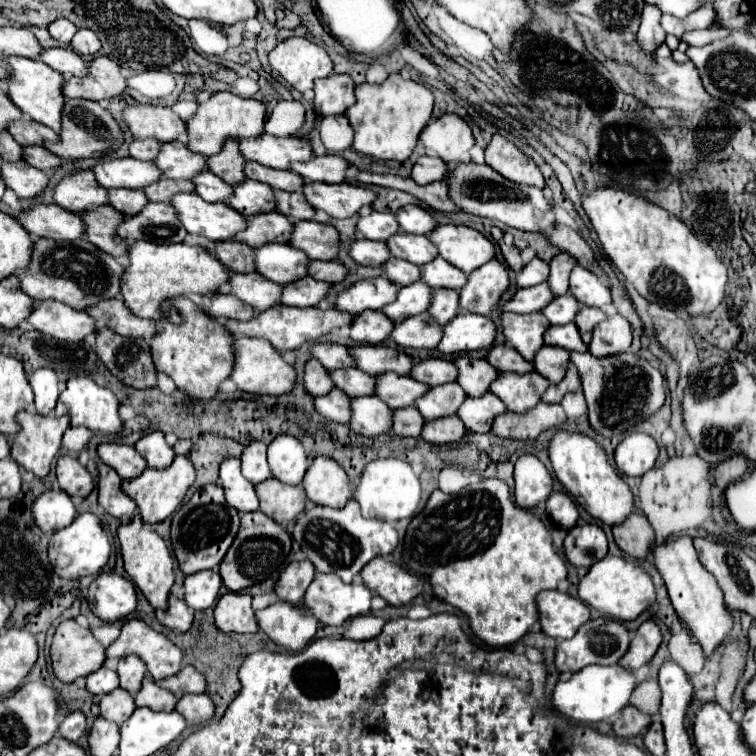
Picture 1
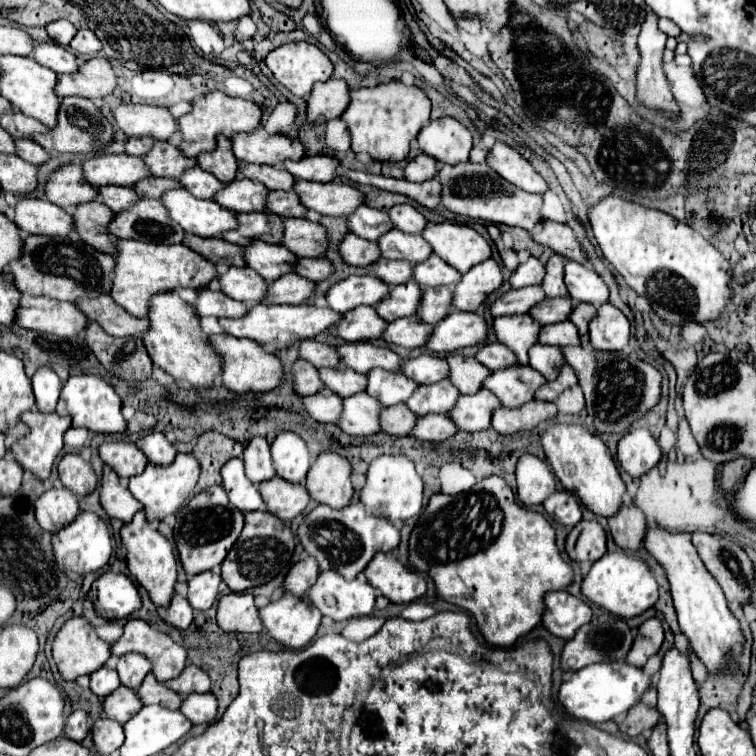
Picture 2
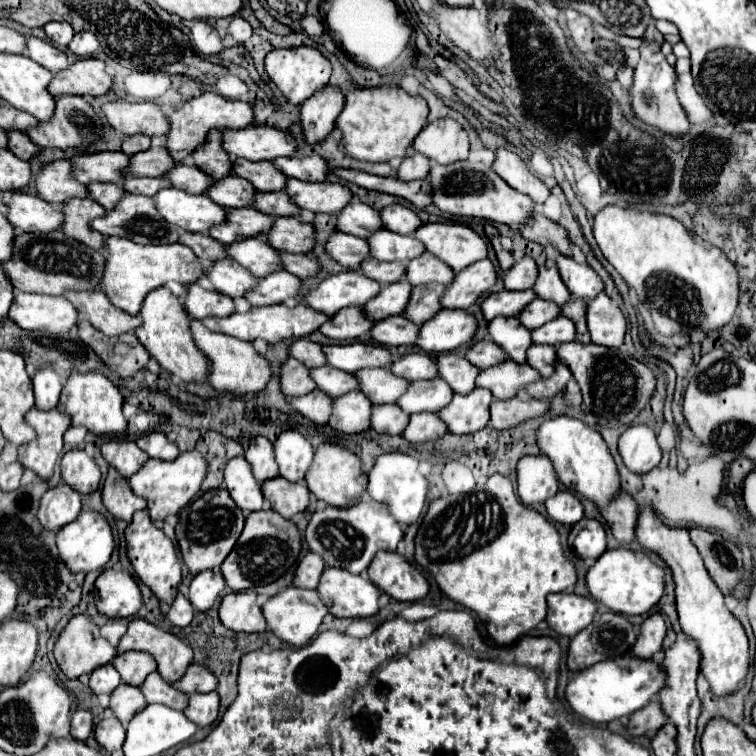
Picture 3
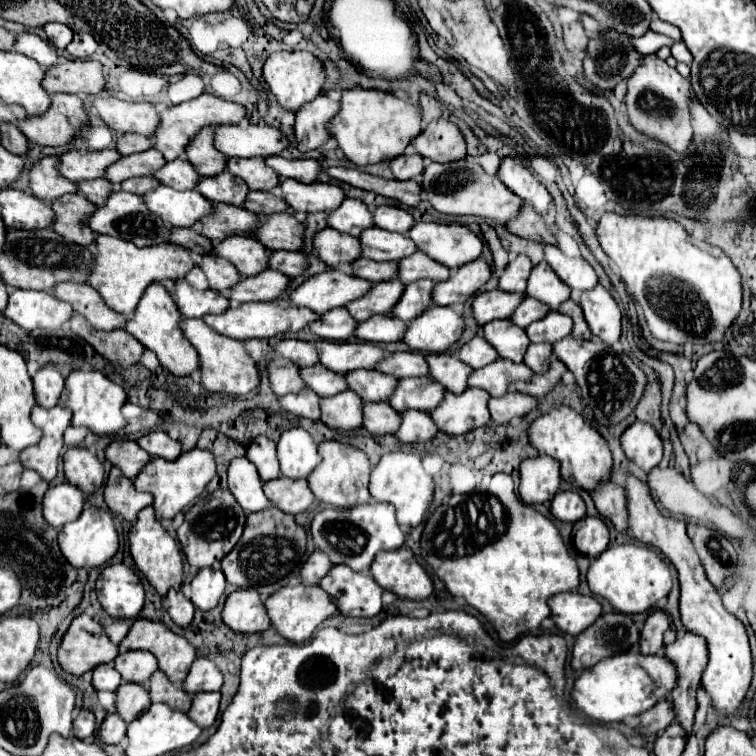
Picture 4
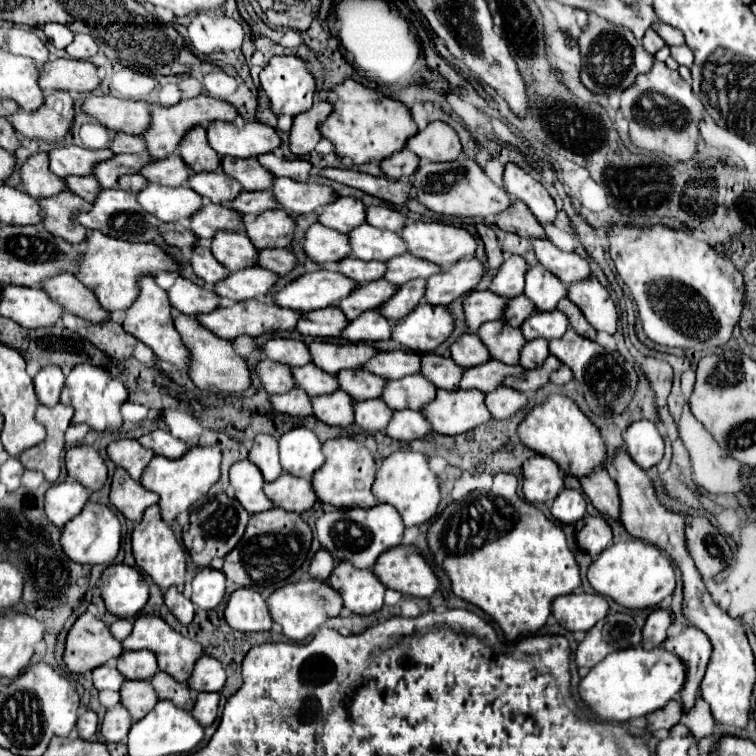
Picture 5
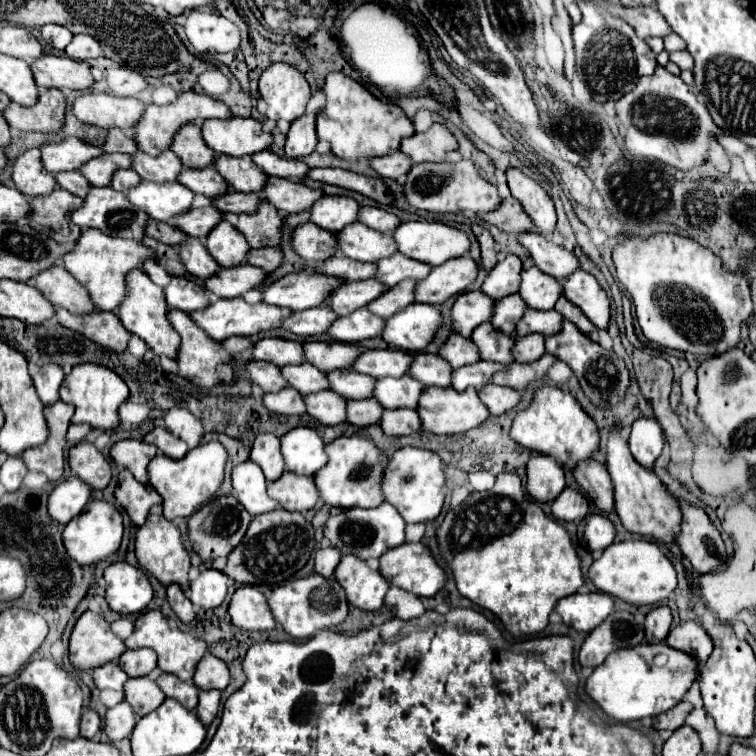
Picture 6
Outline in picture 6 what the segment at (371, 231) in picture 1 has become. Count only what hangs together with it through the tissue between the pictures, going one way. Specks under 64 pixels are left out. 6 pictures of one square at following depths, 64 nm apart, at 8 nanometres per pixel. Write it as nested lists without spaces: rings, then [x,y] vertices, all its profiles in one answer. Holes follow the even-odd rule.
[[[324,196],[312,206],[312,222],[330,230],[340,232],[344,226],[356,222],[360,204],[350,196]]]

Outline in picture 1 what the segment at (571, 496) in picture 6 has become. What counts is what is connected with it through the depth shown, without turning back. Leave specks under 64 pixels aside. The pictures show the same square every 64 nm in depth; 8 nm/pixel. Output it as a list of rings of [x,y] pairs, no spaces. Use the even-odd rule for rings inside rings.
[[[552,492],[546,500],[546,514],[562,530],[570,530],[578,522],[578,508],[566,492]]]

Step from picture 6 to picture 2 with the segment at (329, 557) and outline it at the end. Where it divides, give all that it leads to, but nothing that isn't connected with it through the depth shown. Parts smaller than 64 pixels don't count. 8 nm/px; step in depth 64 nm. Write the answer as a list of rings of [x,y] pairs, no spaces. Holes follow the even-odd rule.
[[[310,556],[306,560],[296,562],[286,578],[284,578],[284,590],[296,598],[302,598],[308,588],[316,582],[316,576],[320,574],[320,568],[316,568],[316,560],[312,560]]]

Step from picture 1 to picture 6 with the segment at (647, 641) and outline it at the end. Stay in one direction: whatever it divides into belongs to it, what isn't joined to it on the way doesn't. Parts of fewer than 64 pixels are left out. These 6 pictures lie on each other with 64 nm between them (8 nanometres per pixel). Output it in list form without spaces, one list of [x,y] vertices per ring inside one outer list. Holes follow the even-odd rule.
[[[656,606],[648,612],[646,616],[646,640],[648,644],[658,644],[664,642],[672,626],[672,610],[668,606]]]

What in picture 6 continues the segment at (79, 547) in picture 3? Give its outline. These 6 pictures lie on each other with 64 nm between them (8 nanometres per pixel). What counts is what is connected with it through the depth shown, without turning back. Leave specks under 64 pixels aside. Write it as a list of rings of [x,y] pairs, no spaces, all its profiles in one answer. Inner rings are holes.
[[[90,500],[84,506],[84,512],[80,512],[80,516],[72,518],[66,524],[62,532],[62,542],[64,542],[68,556],[76,560],[78,564],[96,564],[116,554],[122,542],[122,534],[124,534],[124,524],[122,524],[122,516],[116,510],[116,506],[106,500]]]

